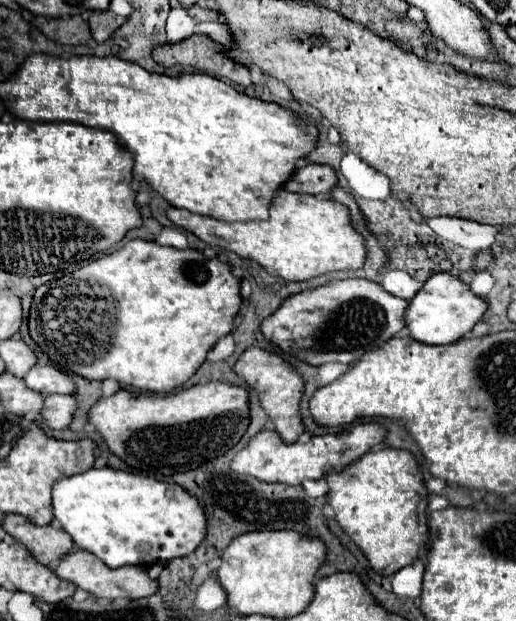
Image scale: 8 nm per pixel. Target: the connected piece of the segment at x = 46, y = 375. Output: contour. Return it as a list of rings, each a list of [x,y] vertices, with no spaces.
[[[34,366],[22,380],[26,382],[26,386],[30,386],[30,390],[36,390],[44,396],[74,392],[72,380],[64,372],[60,372],[52,366]]]

